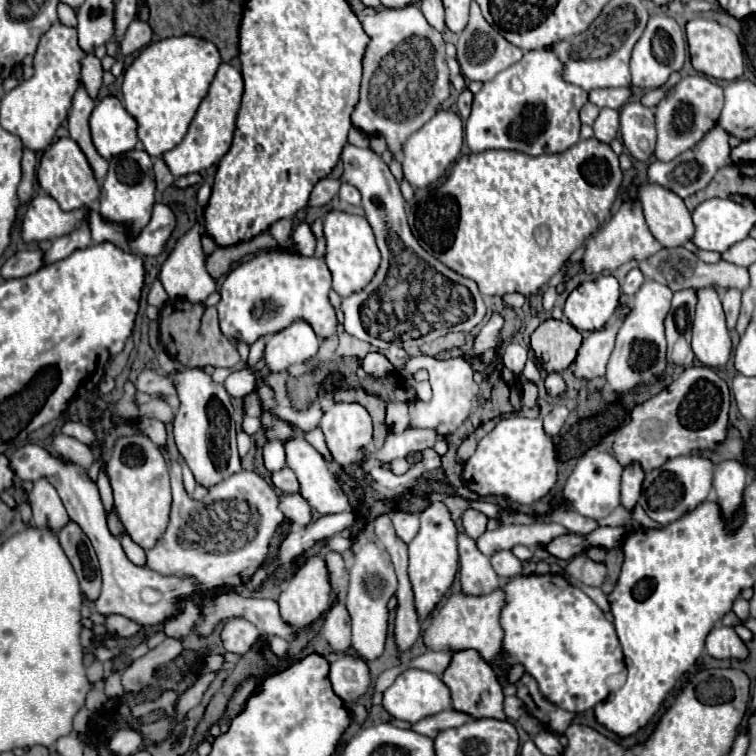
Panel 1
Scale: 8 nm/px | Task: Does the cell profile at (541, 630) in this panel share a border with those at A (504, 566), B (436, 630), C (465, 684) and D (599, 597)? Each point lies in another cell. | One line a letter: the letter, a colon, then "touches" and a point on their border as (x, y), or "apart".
A: touches (511, 576)
B: touches (500, 625)
C: touches (498, 681)
D: touches (593, 601)

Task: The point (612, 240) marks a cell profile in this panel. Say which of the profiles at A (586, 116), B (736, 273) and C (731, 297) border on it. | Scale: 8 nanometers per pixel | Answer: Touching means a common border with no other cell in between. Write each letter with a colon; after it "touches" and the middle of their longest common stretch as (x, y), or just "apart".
A: apart
B: touches (649, 256)
C: apart

